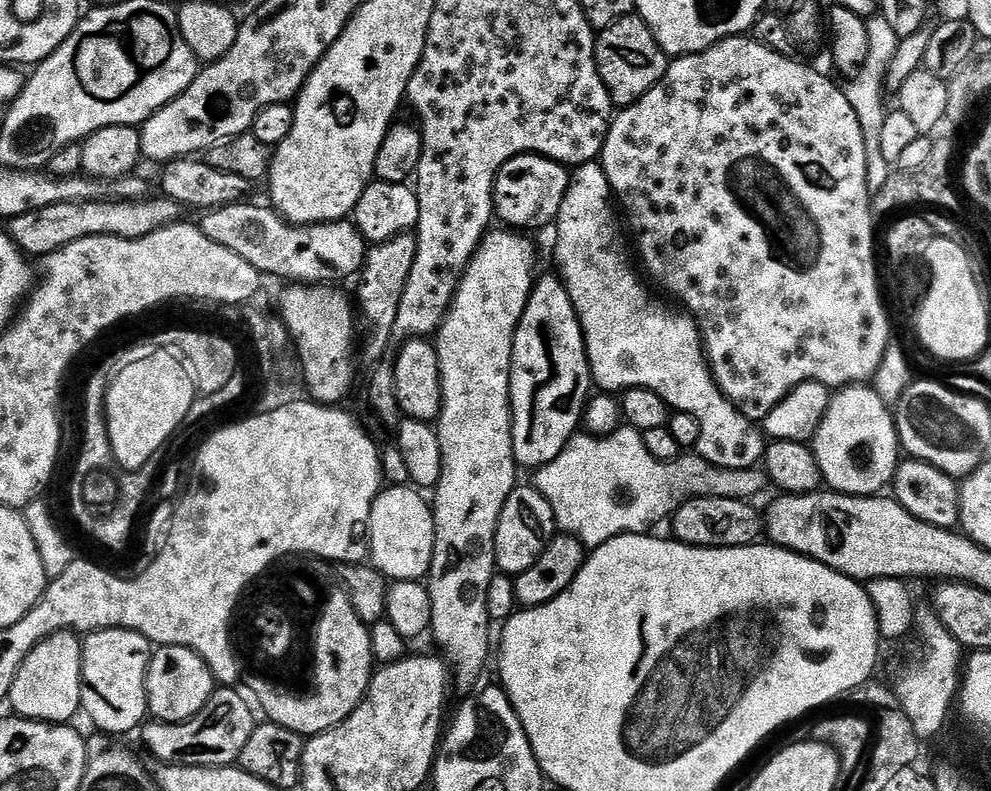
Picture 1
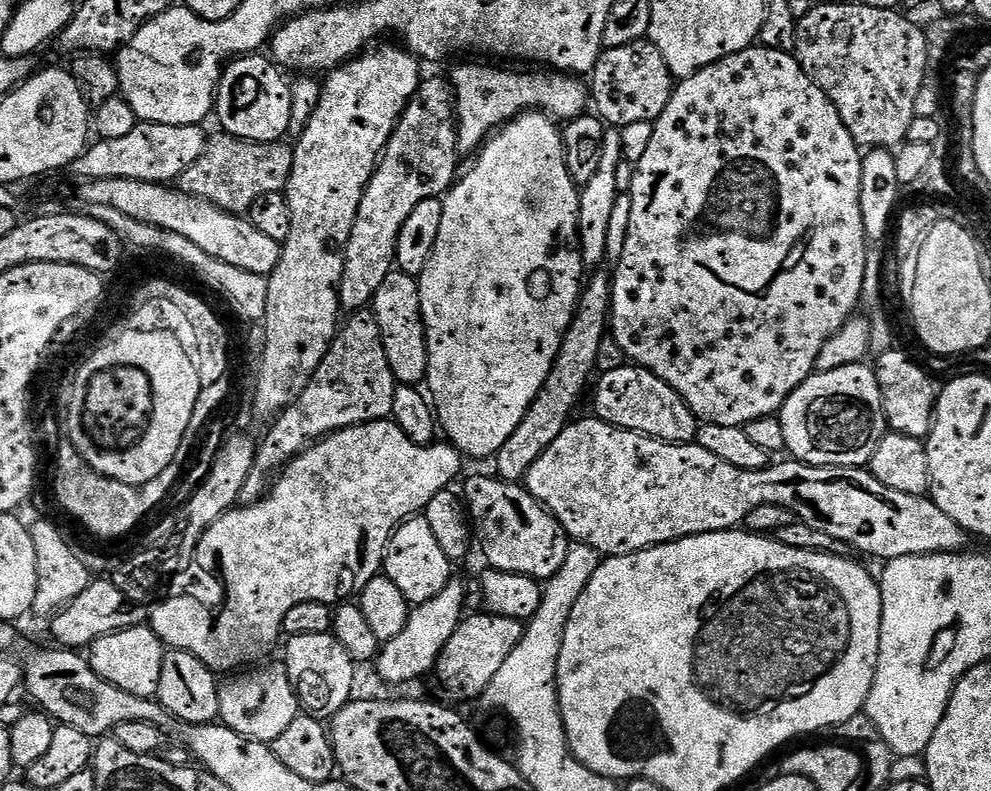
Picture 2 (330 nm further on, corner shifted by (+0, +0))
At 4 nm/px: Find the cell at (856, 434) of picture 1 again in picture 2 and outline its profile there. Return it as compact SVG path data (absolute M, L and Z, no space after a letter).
M861 362L842 366L840 369L832 369L829 372L816 372L808 377L806 382L802 382L802 386L798 386L788 396L783 408L780 409L778 415L782 422L782 434L786 434L785 449L791 453L795 459L801 464L812 464L816 468L864 468L868 461L871 460L874 450L878 446L878 442L889 431L888 422L884 418L884 407L882 406L882 398L880 397L880 387L876 381L875 371L871 367L867 368L867 363Z

